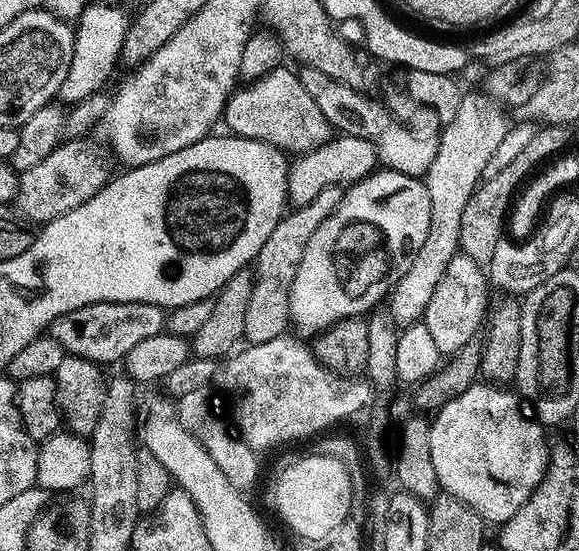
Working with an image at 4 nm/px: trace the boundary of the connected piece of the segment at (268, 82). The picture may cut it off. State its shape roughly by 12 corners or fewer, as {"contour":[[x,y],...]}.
{"contour":[[286,66],[236,87],[228,133],[312,152],[331,124]]}

